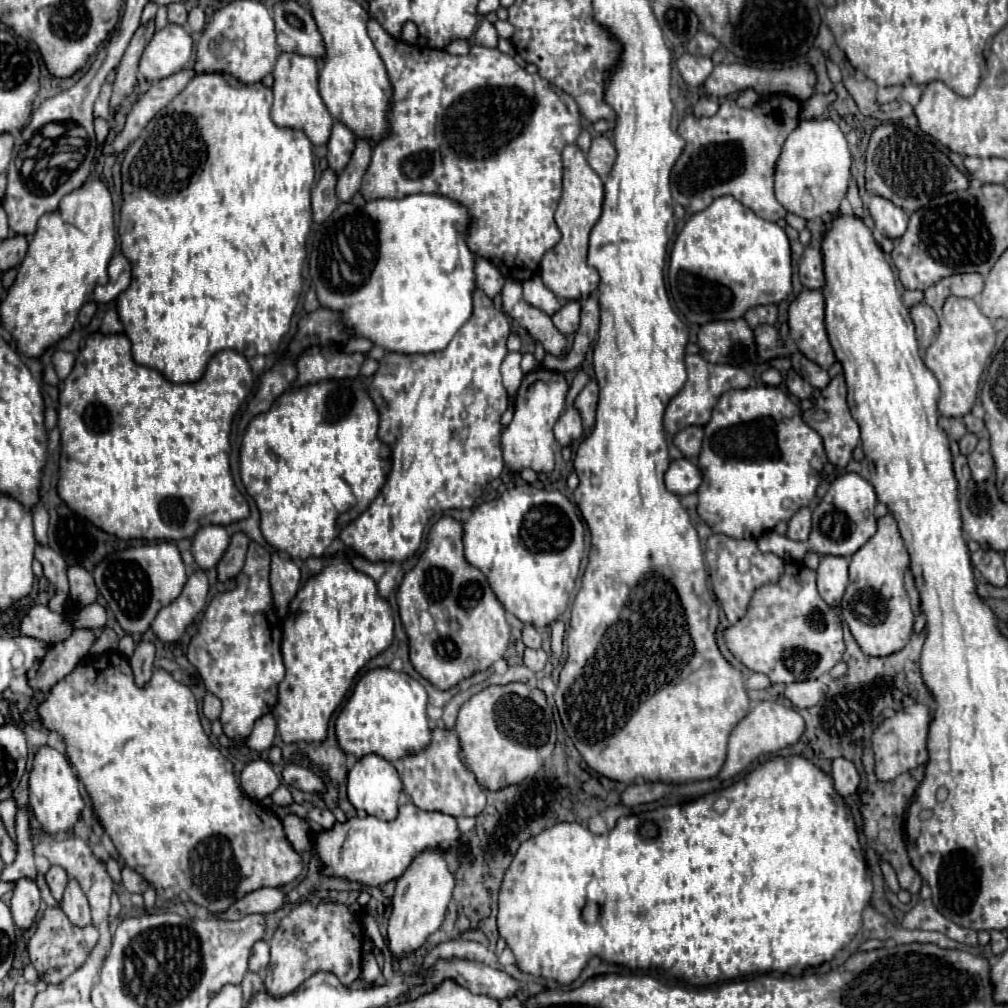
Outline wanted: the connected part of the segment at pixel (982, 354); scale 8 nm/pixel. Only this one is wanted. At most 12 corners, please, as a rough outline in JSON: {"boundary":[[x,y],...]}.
{"boundary":[[950,296],[924,364],[940,414],[972,410],[996,332],[970,298]]}

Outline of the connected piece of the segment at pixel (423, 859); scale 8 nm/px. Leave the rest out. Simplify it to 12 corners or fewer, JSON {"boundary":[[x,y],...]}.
{"boundary":[[424,850],[398,878],[388,948],[404,956],[440,928],[454,874]]}

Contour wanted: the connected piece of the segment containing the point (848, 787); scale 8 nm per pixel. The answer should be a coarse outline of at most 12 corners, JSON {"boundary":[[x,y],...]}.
{"boundary":[[832,762],[834,788],[840,796],[852,796],[860,786],[854,762]]}

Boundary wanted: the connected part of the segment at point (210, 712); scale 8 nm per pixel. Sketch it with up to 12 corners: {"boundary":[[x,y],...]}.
{"boundary":[[206,694],[202,710],[210,722],[218,720],[222,704]]}

